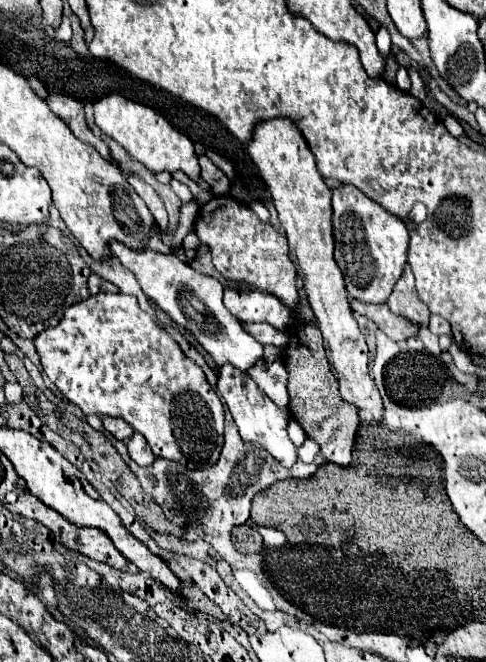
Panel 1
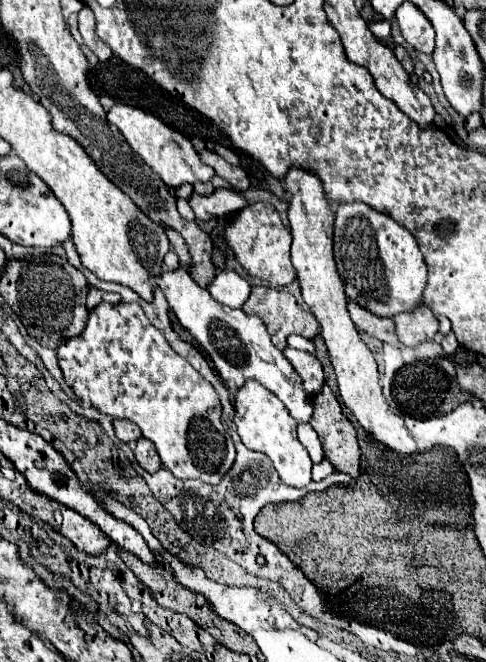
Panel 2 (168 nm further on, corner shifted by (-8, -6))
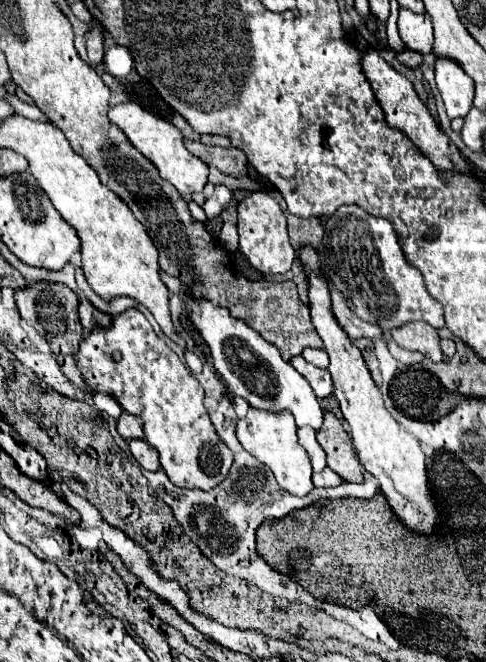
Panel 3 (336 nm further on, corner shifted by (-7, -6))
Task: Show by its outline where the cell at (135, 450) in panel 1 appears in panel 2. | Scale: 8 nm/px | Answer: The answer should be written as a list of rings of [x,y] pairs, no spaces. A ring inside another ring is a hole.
[[[140,438],[140,440],[136,442],[136,446],[134,446],[134,456],[136,456],[136,462],[138,462],[144,470],[148,470],[150,474],[152,474],[152,472],[158,472],[158,470],[162,468],[154,444],[150,444],[150,440],[146,440],[146,438]]]

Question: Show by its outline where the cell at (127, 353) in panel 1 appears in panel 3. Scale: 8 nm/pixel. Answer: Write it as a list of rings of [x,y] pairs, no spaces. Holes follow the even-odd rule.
[[[137,308],[115,316],[111,326],[95,326],[79,344],[77,366],[89,390],[111,394],[125,412],[143,420],[145,440],[159,452],[169,480],[181,488],[215,488],[233,464],[233,452],[221,442],[203,406],[205,392],[187,364],[155,336]]]

